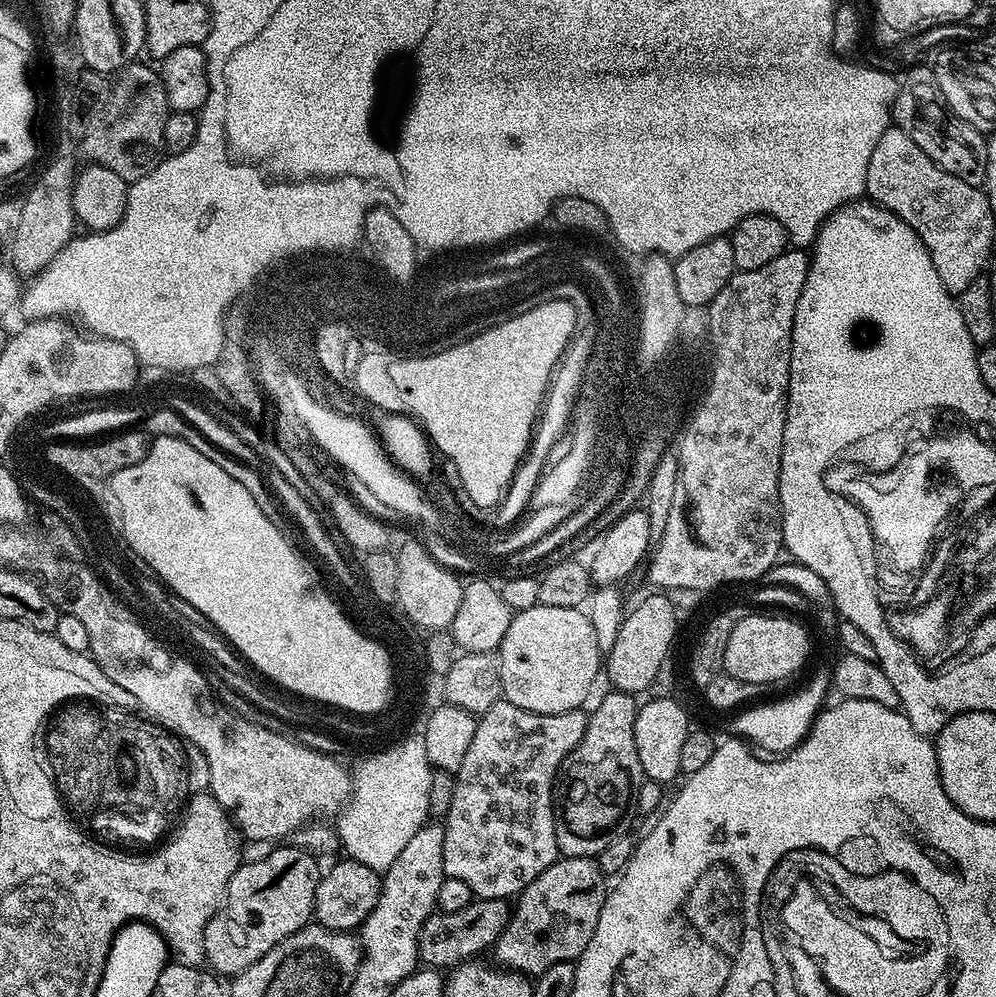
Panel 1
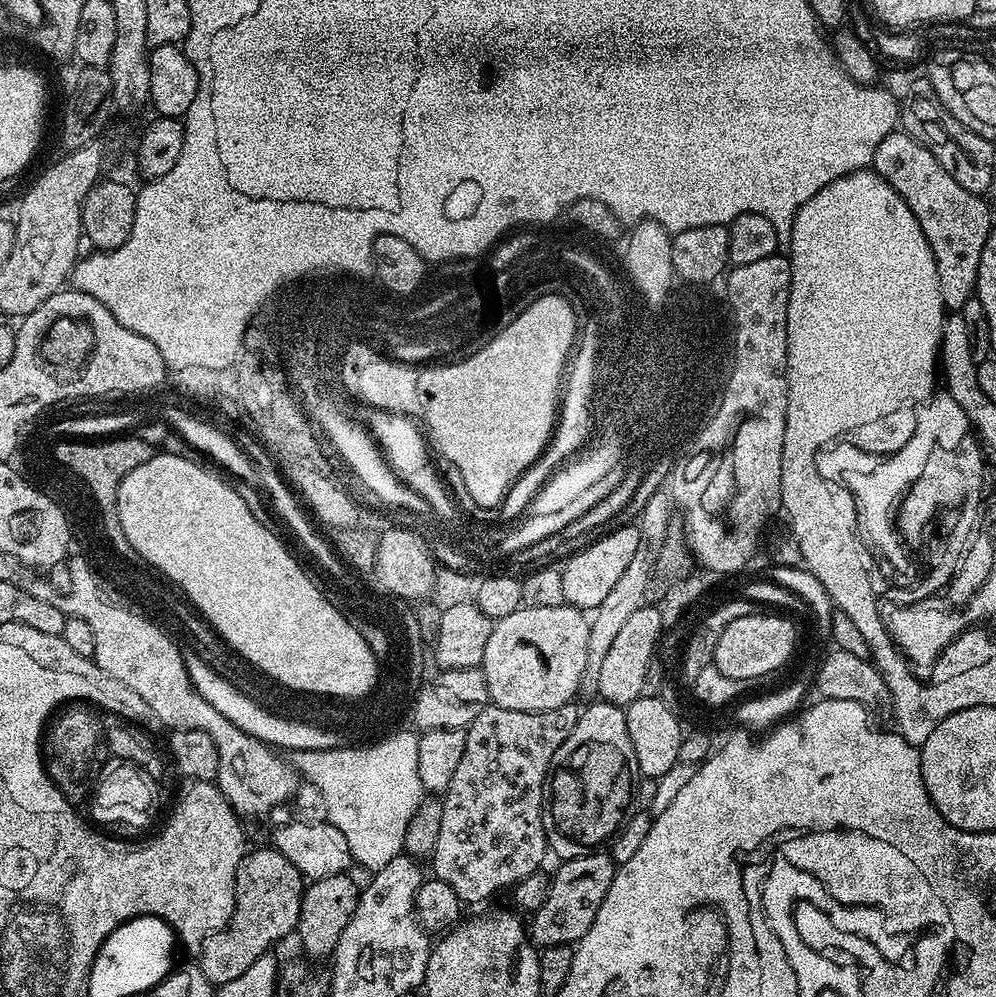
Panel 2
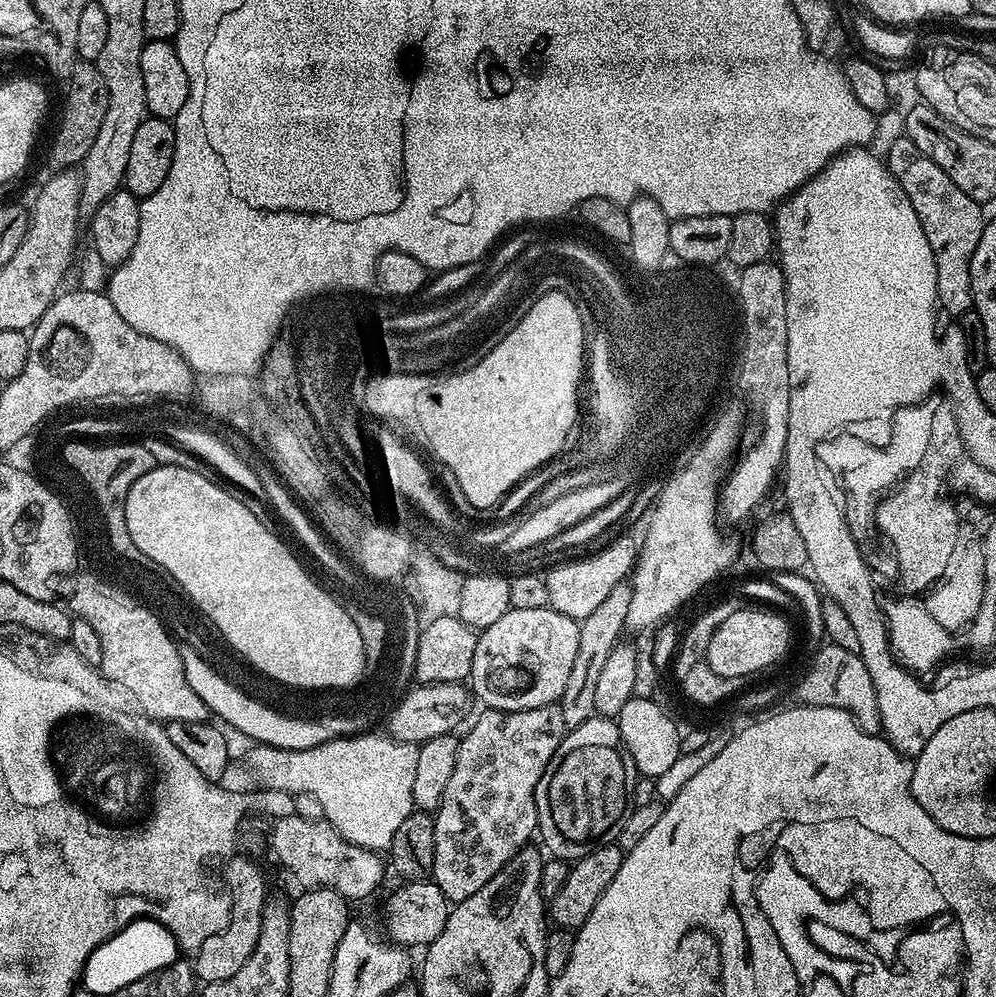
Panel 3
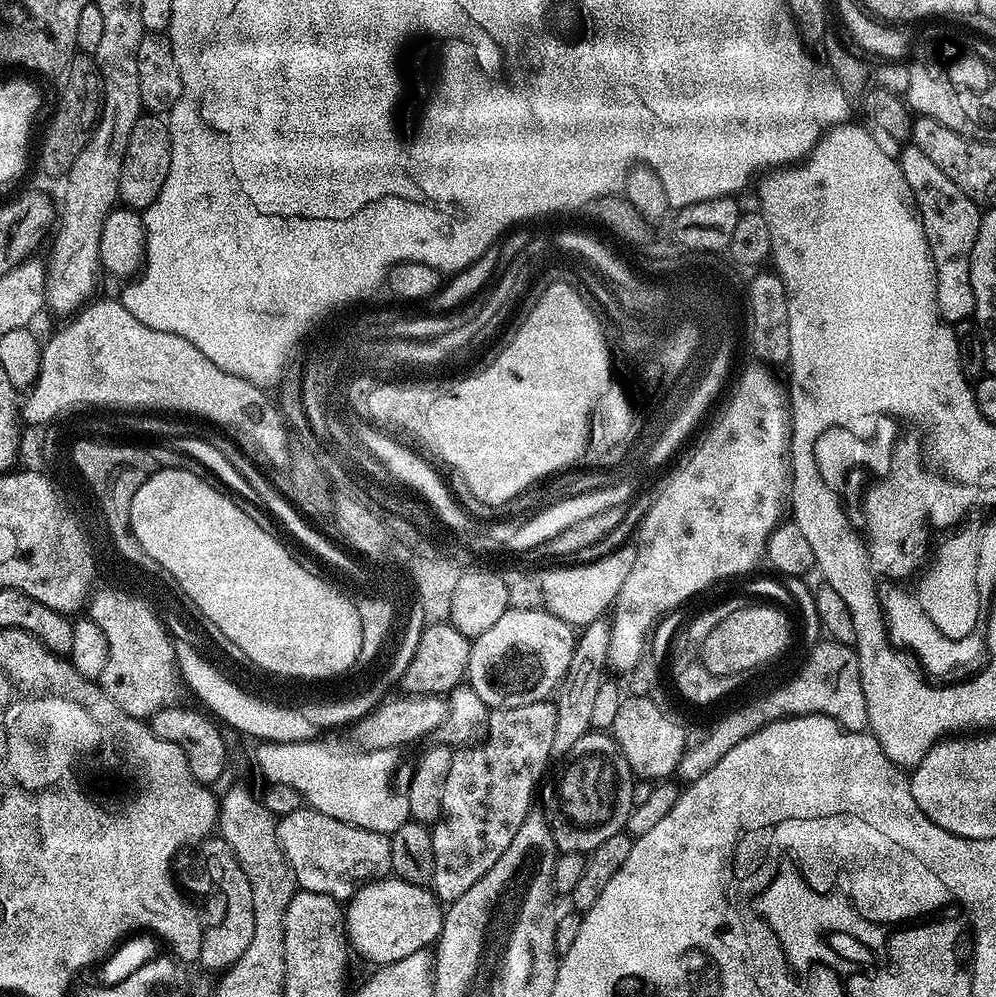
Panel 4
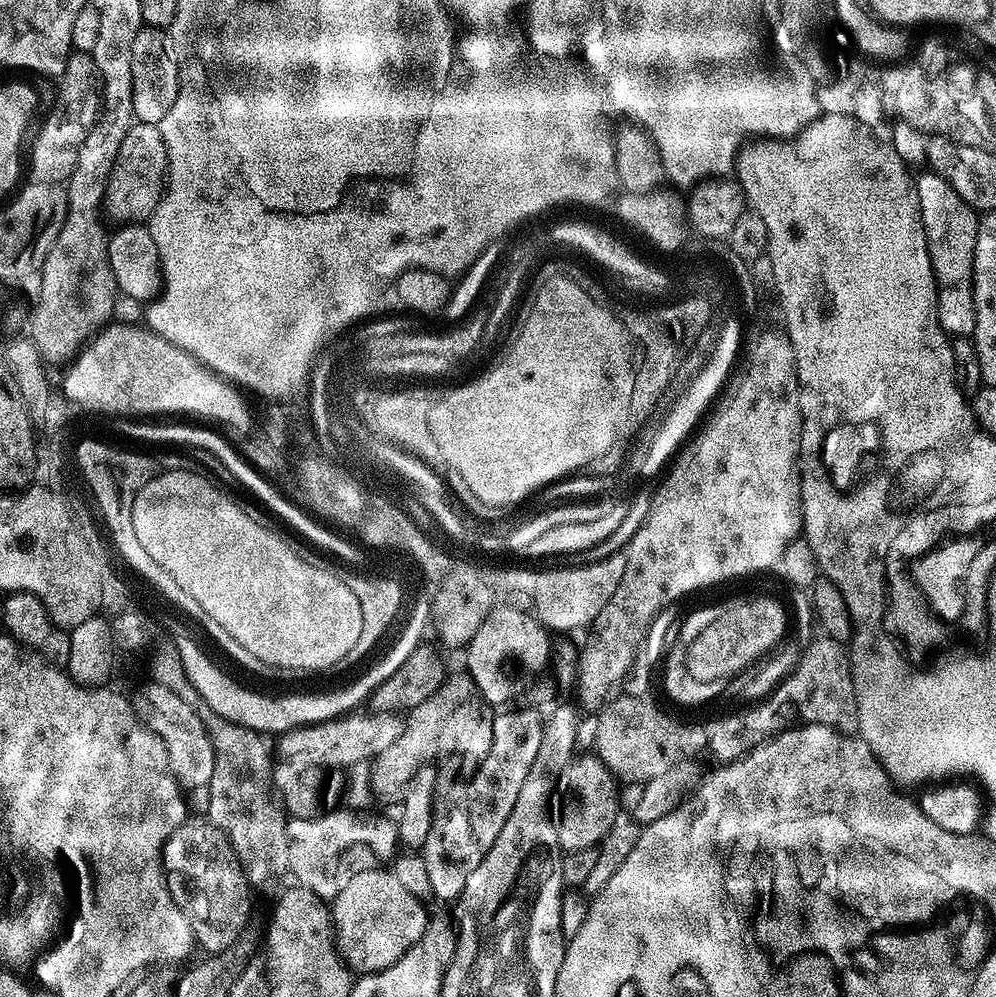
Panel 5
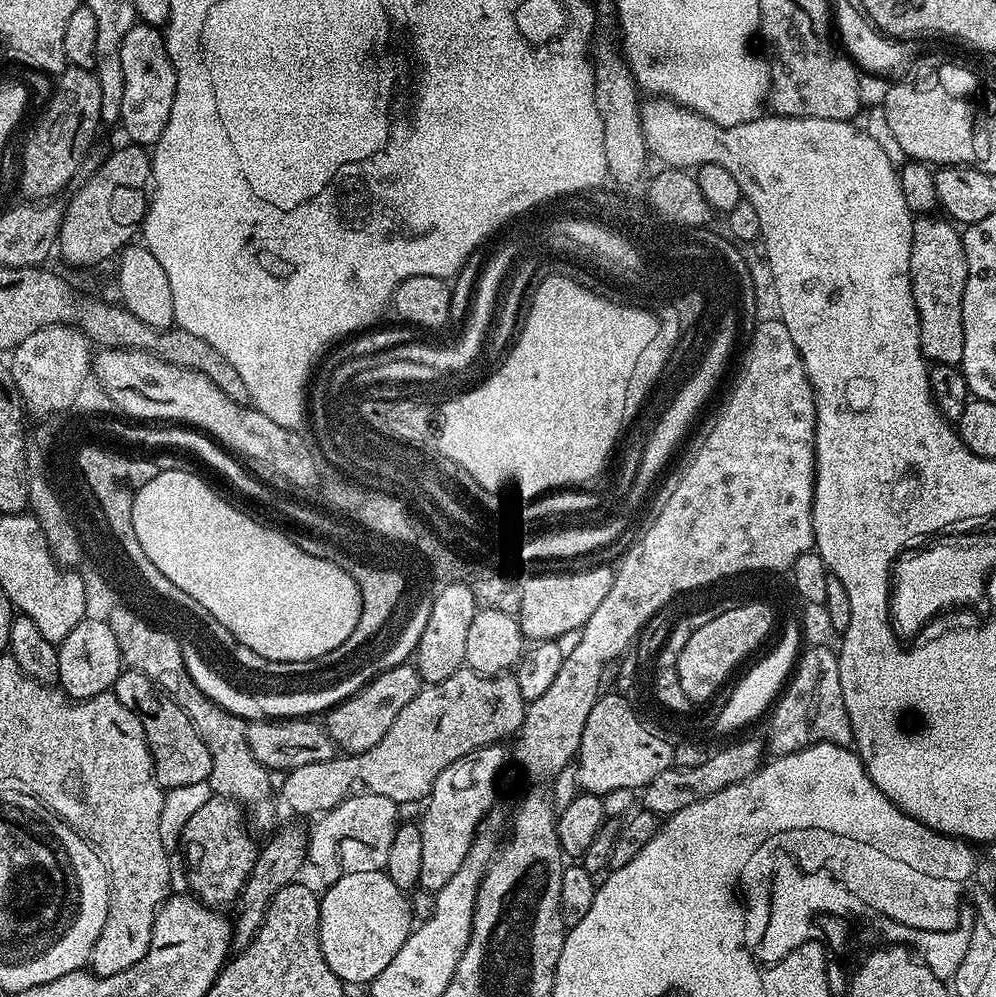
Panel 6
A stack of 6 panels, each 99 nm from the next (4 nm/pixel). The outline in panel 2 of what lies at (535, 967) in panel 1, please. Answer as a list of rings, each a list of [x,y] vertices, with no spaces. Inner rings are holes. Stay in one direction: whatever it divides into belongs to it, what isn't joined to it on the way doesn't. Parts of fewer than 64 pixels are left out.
[[[597,850],[563,861],[561,868],[551,873],[548,893],[542,906],[531,917],[530,936],[540,948],[549,948],[559,944],[575,945],[590,930],[594,918],[598,914],[598,906],[602,906],[602,898],[606,898],[606,890],[610,890],[610,882],[616,877],[618,867],[607,851]]]

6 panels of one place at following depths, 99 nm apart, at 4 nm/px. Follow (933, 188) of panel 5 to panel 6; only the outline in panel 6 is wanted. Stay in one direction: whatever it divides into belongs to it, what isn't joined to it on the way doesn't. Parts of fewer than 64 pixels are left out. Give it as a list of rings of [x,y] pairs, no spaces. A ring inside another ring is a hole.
[[[920,214],[912,222],[912,245],[910,246],[910,278],[912,293],[920,323],[920,349],[924,359],[932,364],[959,365],[962,358],[962,294],[966,290],[968,267],[964,253],[964,238],[951,219],[939,220],[936,214]]]

